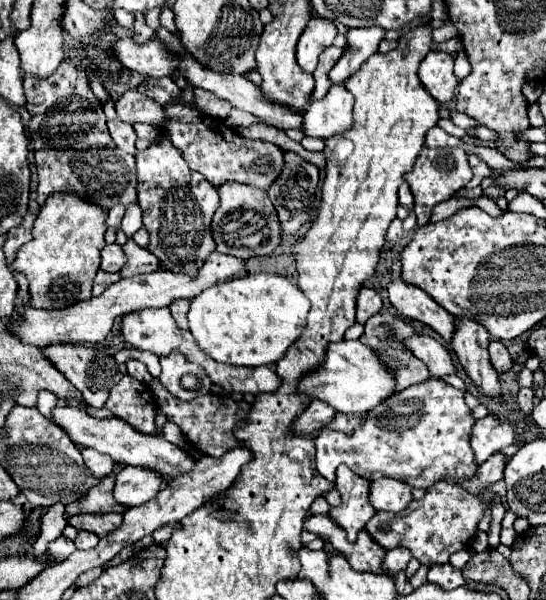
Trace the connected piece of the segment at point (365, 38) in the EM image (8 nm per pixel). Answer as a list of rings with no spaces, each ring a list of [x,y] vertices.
[[[361,27],[361,29],[349,29],[347,31],[347,47],[339,63],[329,71],[329,79],[333,83],[343,83],[347,77],[351,77],[363,61],[367,61],[371,55],[377,53],[379,41],[383,39],[381,27]]]

